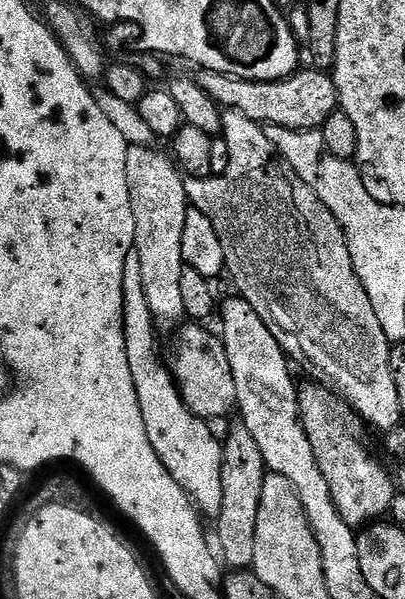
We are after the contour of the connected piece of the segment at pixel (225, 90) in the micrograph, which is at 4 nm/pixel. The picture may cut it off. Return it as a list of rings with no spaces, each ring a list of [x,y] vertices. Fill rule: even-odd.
[[[205,70],[200,73],[199,83],[201,89],[222,109],[241,111],[244,117],[251,118],[256,124],[274,124],[287,130],[312,132],[320,130],[327,118],[331,118],[331,114],[338,111],[339,105],[337,87],[332,75],[325,70],[308,71],[298,70],[282,80],[259,82]]]

